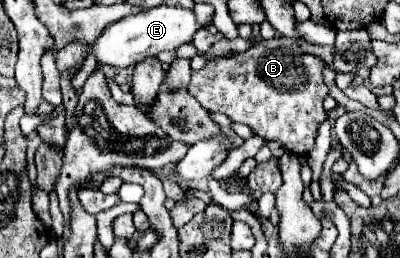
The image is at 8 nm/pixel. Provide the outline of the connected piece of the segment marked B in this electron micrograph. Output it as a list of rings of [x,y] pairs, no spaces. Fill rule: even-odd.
[[[276,35],[274,39],[254,43],[244,53],[232,53],[206,61],[202,71],[192,73],[188,91],[208,111],[220,111],[232,121],[244,123],[262,139],[280,139],[286,151],[308,155],[314,147],[318,125],[326,119],[322,107],[328,97],[324,83],[324,61],[304,53],[298,41]]]

